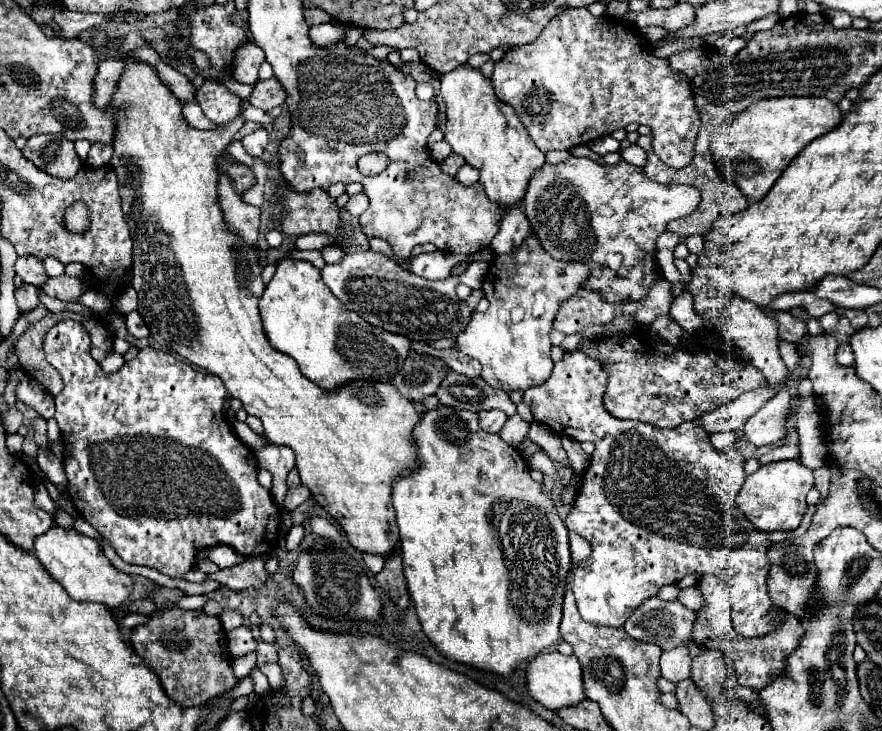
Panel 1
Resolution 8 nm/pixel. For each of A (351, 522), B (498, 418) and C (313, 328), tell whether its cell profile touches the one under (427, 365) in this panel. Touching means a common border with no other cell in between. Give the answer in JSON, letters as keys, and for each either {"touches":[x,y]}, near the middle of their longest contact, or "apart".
{"A":{"touches":[401,392]},"B":"apart","C":{"touches":[401,367]}}

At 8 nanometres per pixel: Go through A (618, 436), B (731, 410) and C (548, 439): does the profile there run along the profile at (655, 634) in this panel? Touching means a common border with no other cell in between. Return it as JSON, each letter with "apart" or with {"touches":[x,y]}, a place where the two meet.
{"A":{"touches":[638,607]},"B":"apart","C":"apart"}

